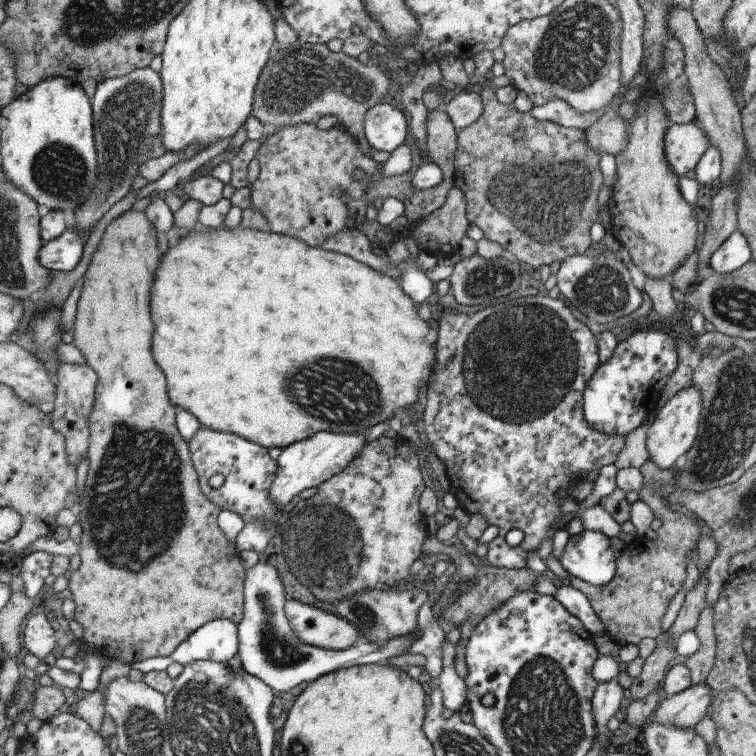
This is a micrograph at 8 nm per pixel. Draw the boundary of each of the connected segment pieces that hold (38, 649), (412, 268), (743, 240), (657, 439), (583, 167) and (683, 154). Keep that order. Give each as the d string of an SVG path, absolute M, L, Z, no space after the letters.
M40 608L35 613L35 616L30 614L25 620L22 628L22 639L24 646L28 648L29 652L35 654L41 660L49 652L52 652L60 634L48 622L52 616L48 608Z
M420 250L418 260L413 260L410 255L407 262L393 262L403 273L401 289L416 305L433 299L435 295L436 284L430 281L430 278L426 276L426 270L434 268L437 264L437 260L438 256Z
M736 230L711 254L709 266L712 273L730 274L751 258L751 246L747 238L740 230Z
M690 385L677 392L668 402L655 412L655 421L648 430L647 449L650 452L650 460L661 469L667 469L678 465L684 455L694 444L701 421L703 409L703 396L700 387Z
M483 83L476 87L476 92L485 100L485 106L480 118L466 128L455 129L457 134L457 147L455 152L455 172L453 178L454 186L462 190L468 220L472 225L482 229L488 240L498 242L506 251L506 255L512 260L518 260L526 270L540 270L541 266L548 266L552 262L561 262L564 257L571 254L582 254L592 245L589 230L596 222L599 222L599 212L597 211L597 196L603 188L604 178L598 167L600 154L592 151L583 138L580 130L554 125L553 122L539 121L529 112L520 111L516 105L502 104L495 96L495 88L488 83Z
M673 123L664 135L665 161L678 177L698 164L707 147L708 136L694 123Z

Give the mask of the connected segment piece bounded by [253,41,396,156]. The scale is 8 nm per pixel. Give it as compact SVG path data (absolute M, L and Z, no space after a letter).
M296 41L271 52L255 88L254 115L269 128L275 126L276 130L302 123L315 124L326 114L336 116L338 124L353 136L368 156L364 119L369 109L384 102L384 96L392 90L396 81L390 77L390 72L375 60L363 64L342 51L330 51L323 43Z

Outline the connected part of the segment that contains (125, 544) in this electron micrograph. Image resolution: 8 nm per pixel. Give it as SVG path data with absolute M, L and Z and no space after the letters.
M129 209L106 227L83 275L84 283L77 304L75 323L69 334L69 340L74 342L78 350L86 357L87 364L96 371L98 380L95 386L95 405L89 419L91 428L89 451L87 452L89 468L77 512L82 528L79 542L80 566L72 572L68 587L72 592L71 599L75 604L74 618L84 629L80 641L101 650L102 654L107 657L117 657L122 662L130 662L131 664L150 657L170 656L183 640L214 619L225 618L238 624L242 620L243 604L245 603L244 581L247 570L242 567L242 560L238 557L237 547L226 538L218 526L217 520L221 508L208 500L199 487L199 476L193 465L188 443L182 438L181 432L176 426L177 410L168 398L166 377L158 368L152 354L150 340L152 320L150 320L150 313L148 312L148 296L154 282L155 268L159 263L158 242L159 232L143 209Z

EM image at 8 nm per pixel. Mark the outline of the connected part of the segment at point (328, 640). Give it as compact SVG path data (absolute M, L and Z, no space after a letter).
M297 599L286 601L285 613L299 639L312 646L344 650L363 636L347 618Z

